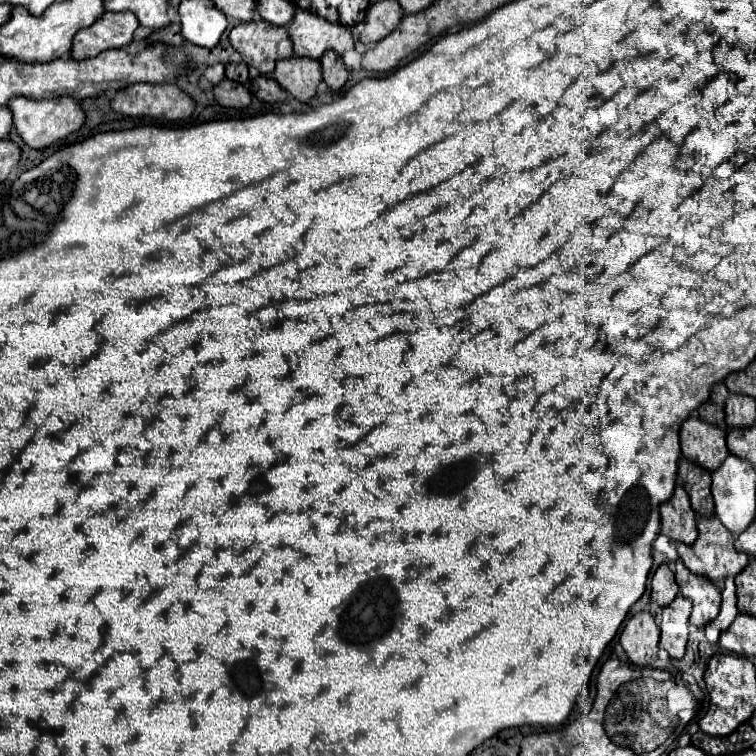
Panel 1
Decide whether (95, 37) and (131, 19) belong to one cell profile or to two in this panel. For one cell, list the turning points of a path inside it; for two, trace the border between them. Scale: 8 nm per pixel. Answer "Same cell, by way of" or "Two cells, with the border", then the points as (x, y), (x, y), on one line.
Same cell, by way of (101, 44), (125, 39)

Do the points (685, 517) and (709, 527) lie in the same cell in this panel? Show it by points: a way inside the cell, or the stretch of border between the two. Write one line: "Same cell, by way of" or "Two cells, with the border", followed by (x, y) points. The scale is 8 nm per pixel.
Two cells, with the border (675, 543), (692, 544), (693, 542), (695, 542), (695, 540), (697, 540), (698, 517)

